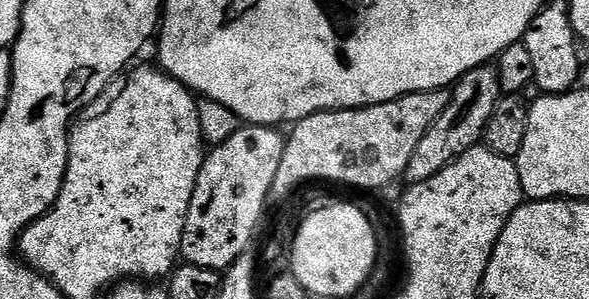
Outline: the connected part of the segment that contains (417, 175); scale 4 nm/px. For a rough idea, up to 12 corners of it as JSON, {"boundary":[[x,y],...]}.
{"boundary":[[494,68],[450,90],[445,111],[413,147],[405,174],[433,179],[484,140],[499,102]]}

